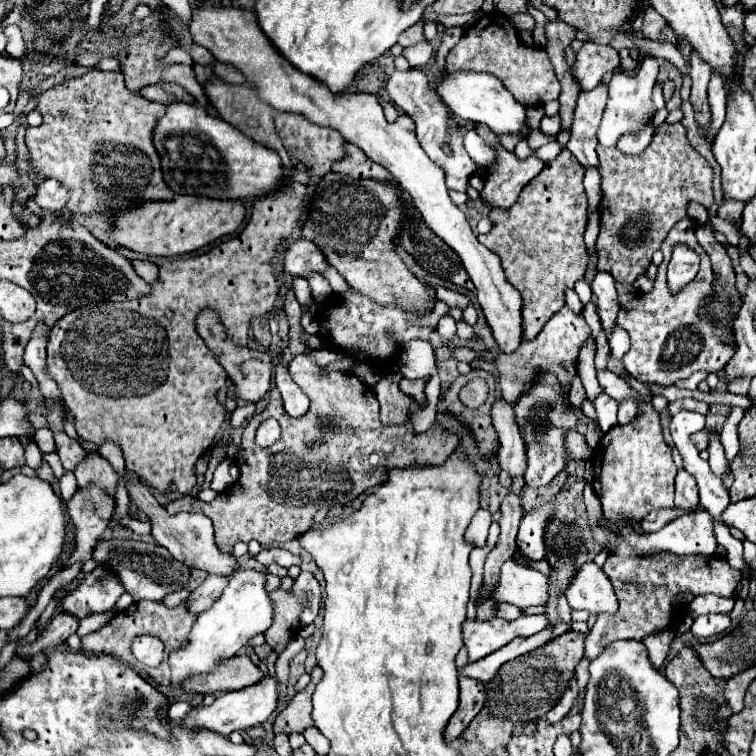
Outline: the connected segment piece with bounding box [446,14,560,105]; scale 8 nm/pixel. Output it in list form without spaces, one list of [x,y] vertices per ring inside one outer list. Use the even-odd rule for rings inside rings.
[[[500,14],[483,17],[473,27],[466,29],[466,35],[446,57],[446,71],[486,71],[496,75],[504,87],[524,105],[544,105],[546,101],[558,99],[560,83],[554,75],[552,63],[544,49],[528,47],[519,39],[518,32],[509,18]]]

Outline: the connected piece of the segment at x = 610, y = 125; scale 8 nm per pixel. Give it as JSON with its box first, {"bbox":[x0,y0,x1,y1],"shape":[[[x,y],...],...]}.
{"bbox":[596,57,658,147],"shape":[[[646,57],[636,73],[618,71],[612,75],[608,103],[606,103],[598,133],[596,133],[600,145],[614,147],[622,135],[636,133],[636,131],[644,129],[654,119],[656,109],[652,105],[652,87],[656,83],[656,77],[658,77],[658,61],[654,57]]]}

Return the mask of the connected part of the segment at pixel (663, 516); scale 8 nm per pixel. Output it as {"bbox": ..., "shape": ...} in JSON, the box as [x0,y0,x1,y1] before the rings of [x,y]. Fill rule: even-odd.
{"bbox":[640,509,682,533],"shape":[[[658,509],[658,511],[650,511],[642,521],[640,521],[640,527],[644,533],[654,533],[658,531],[660,527],[664,527],[664,523],[676,519],[678,515],[682,515],[682,511],[676,511],[674,509]]]}

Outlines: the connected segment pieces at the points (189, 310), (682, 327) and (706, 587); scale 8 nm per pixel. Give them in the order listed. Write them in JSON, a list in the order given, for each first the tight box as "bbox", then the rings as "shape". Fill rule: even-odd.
[{"bbox":[48,179,308,493],"shape":[[[294,179],[286,185],[290,185],[290,191],[282,189],[254,203],[252,219],[238,237],[220,243],[220,247],[212,247],[204,255],[166,259],[160,267],[160,283],[152,285],[150,295],[136,301],[104,301],[80,307],[64,315],[50,331],[48,375],[60,385],[66,397],[68,409],[76,417],[74,425],[78,435],[92,441],[96,447],[104,441],[112,441],[122,449],[126,461],[124,481],[128,481],[128,473],[134,473],[156,493],[164,493],[168,483],[176,483],[180,493],[196,485],[194,463],[208,451],[226,419],[226,407],[218,401],[216,393],[226,383],[228,375],[196,333],[194,319],[204,307],[212,307],[220,313],[228,335],[234,335],[232,341],[246,345],[252,319],[266,315],[274,307],[280,283],[272,259],[300,221],[302,203],[308,193],[306,187]]]},{"bbox":[618,219,736,385],"shape":[[[682,219],[668,233],[668,239],[662,243],[664,261],[658,267],[654,289],[650,293],[638,293],[632,299],[632,303],[628,303],[628,309],[622,307],[618,313],[618,325],[628,331],[632,343],[622,363],[630,377],[646,385],[652,383],[674,385],[678,379],[686,379],[696,371],[716,373],[724,369],[732,359],[732,355],[736,353],[736,345],[730,343],[732,341],[730,331],[716,327],[702,311],[702,301],[712,295],[714,273],[708,255],[702,251],[700,243],[696,241],[692,223],[694,223],[692,219]],[[678,243],[684,243],[686,247],[690,247],[700,255],[700,271],[690,285],[686,285],[678,295],[672,295],[666,283],[666,265],[670,261],[674,245]]]},{"bbox":[586,539,742,659],"shape":[[[618,539],[618,553],[608,555],[602,571],[614,585],[616,597],[620,601],[620,609],[614,615],[598,615],[588,639],[586,639],[586,657],[596,659],[602,649],[618,639],[634,639],[642,641],[644,635],[662,631],[670,625],[674,615],[674,597],[682,591],[692,591],[694,595],[714,593],[720,597],[732,597],[738,581],[742,579],[740,571],[728,569],[712,569],[712,557],[706,555],[690,555],[678,557],[668,553],[650,555],[638,559],[630,555],[630,547],[624,539]]]}]

